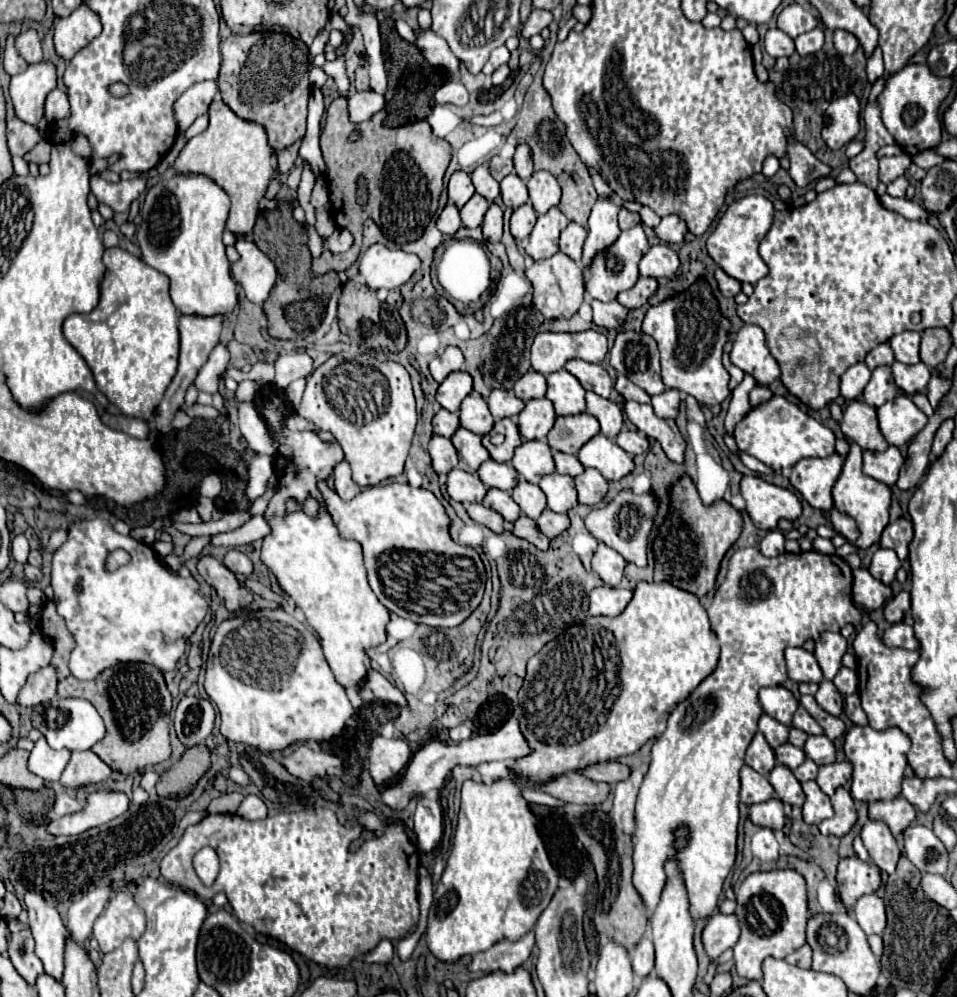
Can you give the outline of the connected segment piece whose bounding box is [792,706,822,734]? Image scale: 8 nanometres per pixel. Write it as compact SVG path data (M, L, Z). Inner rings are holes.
M798 706L798 710L796 710L794 720L792 720L792 726L804 730L806 734L822 734L822 728L818 726L818 722L802 706Z

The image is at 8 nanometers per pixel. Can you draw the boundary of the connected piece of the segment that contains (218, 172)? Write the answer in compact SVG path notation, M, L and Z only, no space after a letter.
M220 98L210 104L208 117L208 128L200 136L188 140L184 150L172 162L172 168L176 174L204 174L206 178L212 178L232 202L226 230L234 234L250 234L258 216L258 202L276 170L276 154L268 146L264 128L238 118Z

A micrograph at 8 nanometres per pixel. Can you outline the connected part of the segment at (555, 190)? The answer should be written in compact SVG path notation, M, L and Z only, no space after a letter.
M534 172L528 180L530 202L538 214L546 214L560 202L560 186L550 172Z

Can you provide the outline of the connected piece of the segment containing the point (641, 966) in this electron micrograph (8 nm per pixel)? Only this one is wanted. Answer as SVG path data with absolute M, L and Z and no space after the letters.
M644 936L636 948L630 950L630 960L634 974L646 978L654 970L654 944L650 936Z

